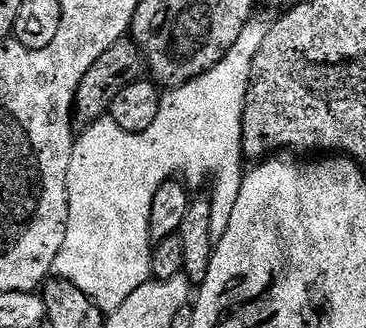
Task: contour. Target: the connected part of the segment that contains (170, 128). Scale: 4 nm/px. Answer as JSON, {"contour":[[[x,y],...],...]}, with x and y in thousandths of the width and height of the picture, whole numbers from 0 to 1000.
{"contour":[[[713,49],[653,98],[653,122],[631,134],[620,171],[566,220],[533,232],[497,262],[454,271],[440,290],[434,354],[423,378],[385,409],[347,402],[311,360],[290,354],[268,372],[246,372],[232,396],[208,412],[199,473],[183,537],[189,576],[189,671],[183,720],[161,780],[150,780],[145,835],[158,848],[205,866],[284,948],[303,951],[369,890],[393,860],[418,848],[418,613],[423,585],[434,585],[445,549],[473,549],[500,537],[516,561],[549,555],[582,530],[582,591],[577,588],[577,695],[585,729],[604,726],[620,707],[620,683],[642,646],[642,619],[653,610],[653,573],[664,540],[658,518],[658,369],[669,351],[669,308],[680,290],[680,253],[691,247],[691,186],[730,122],[738,70]]]}

